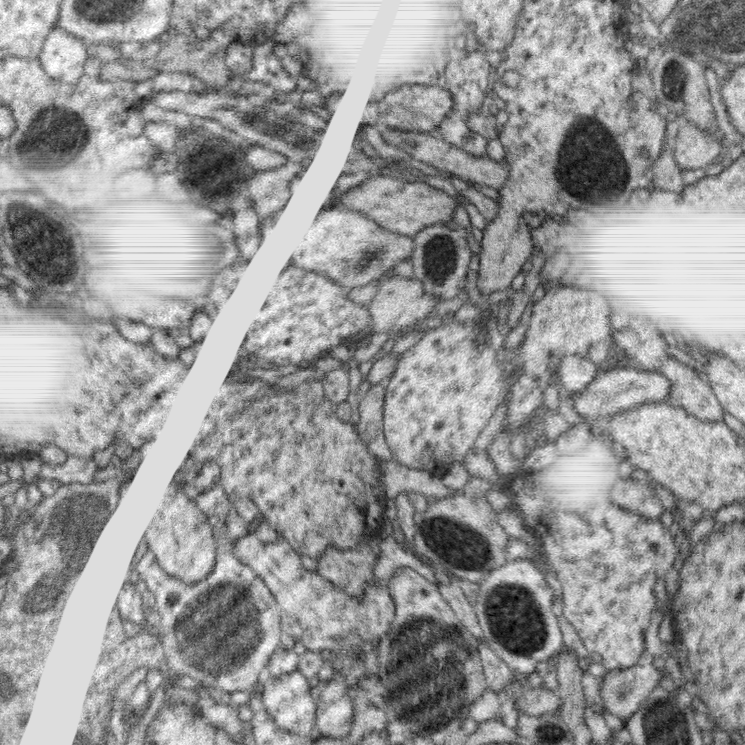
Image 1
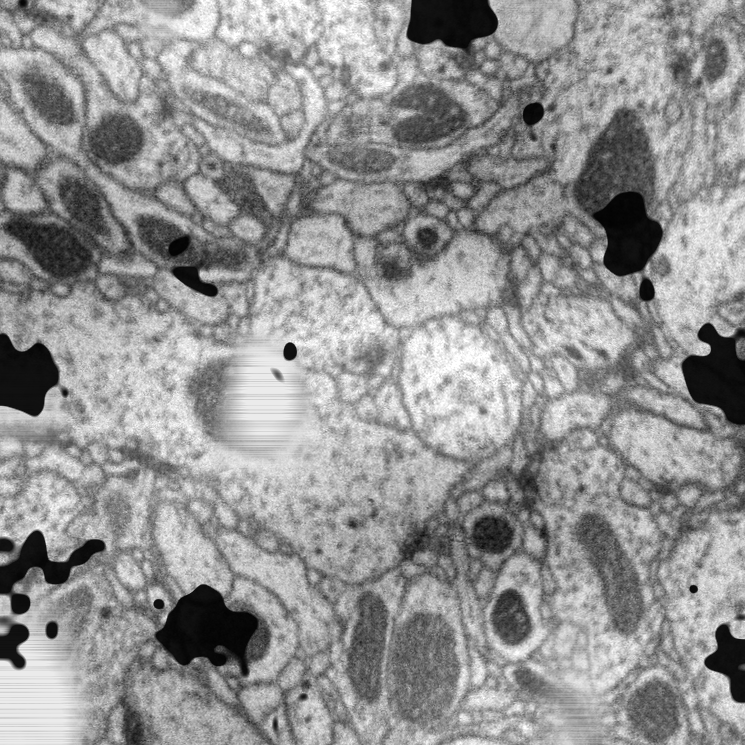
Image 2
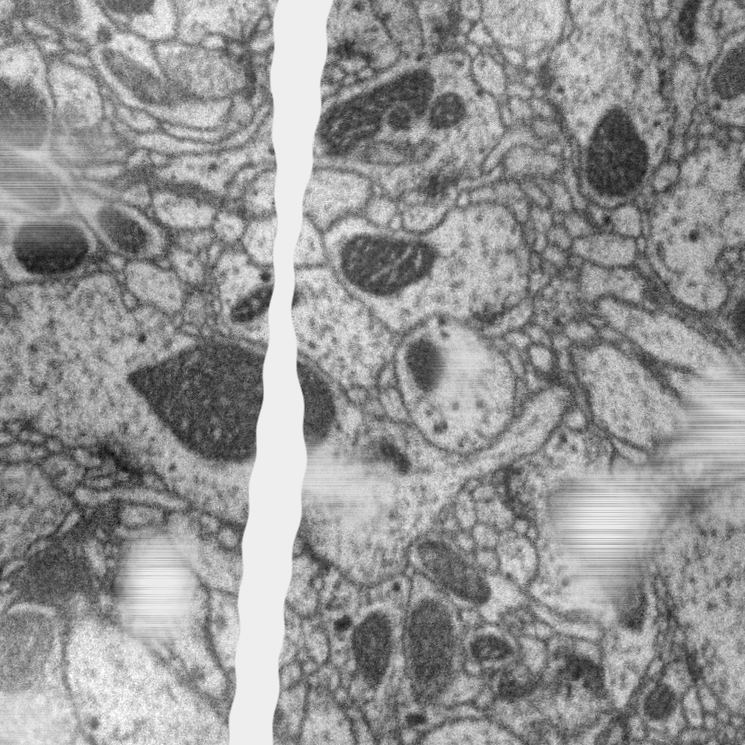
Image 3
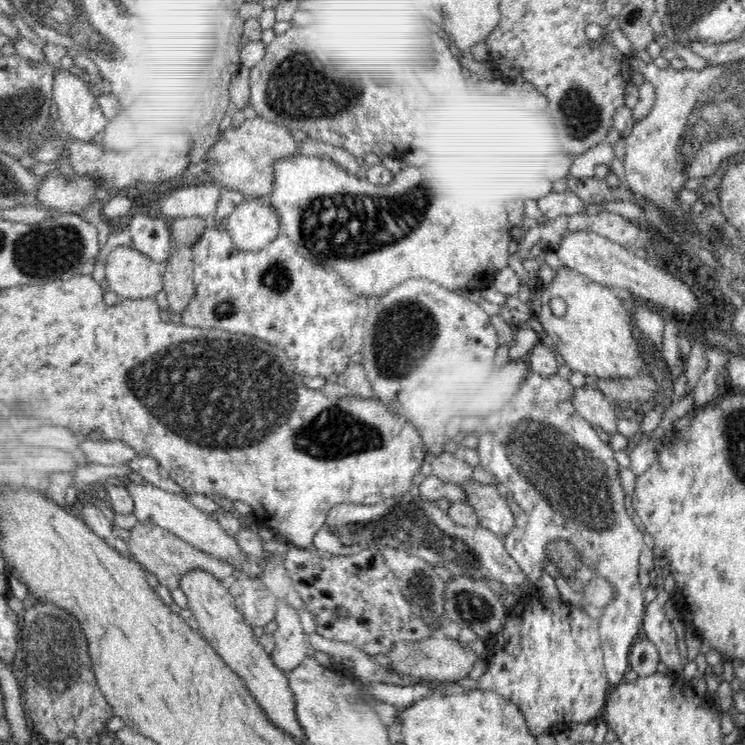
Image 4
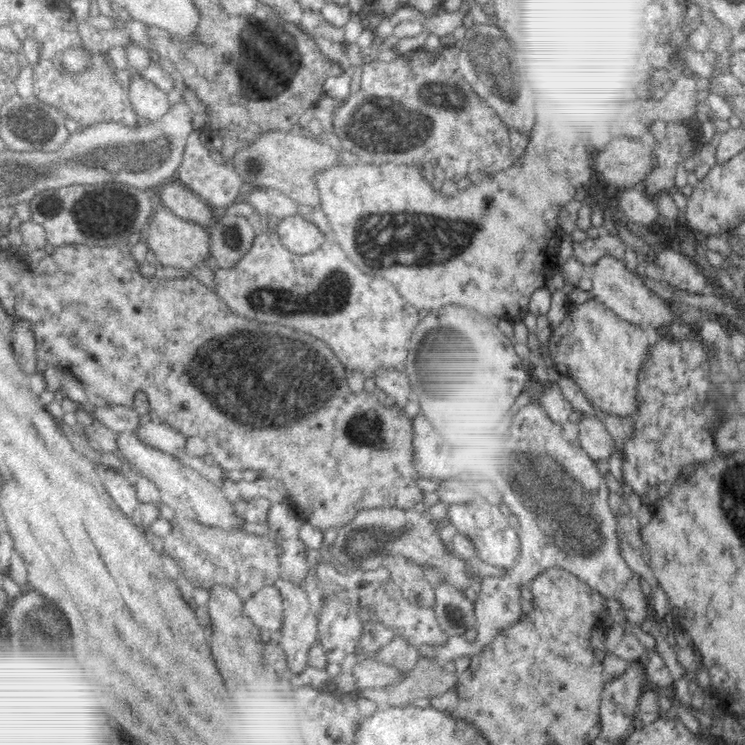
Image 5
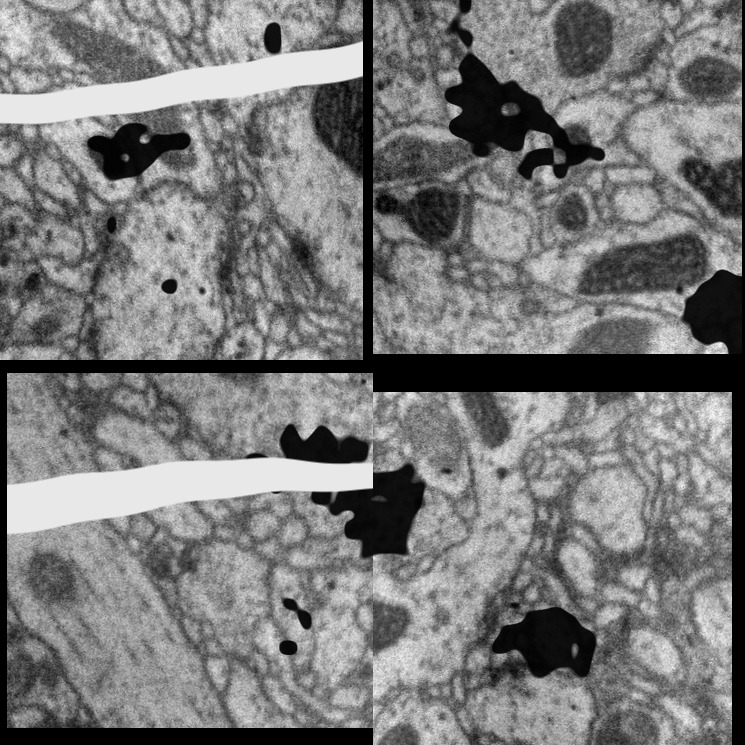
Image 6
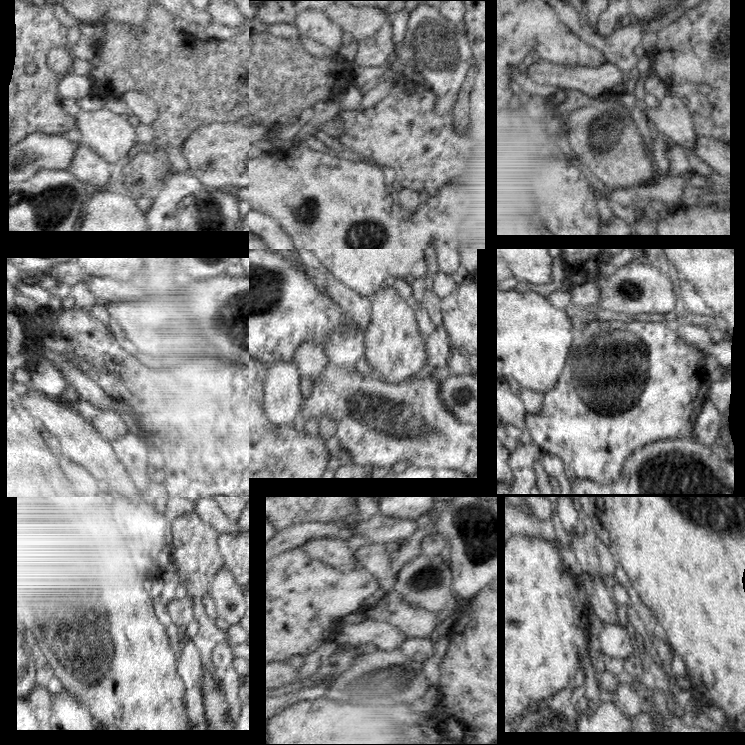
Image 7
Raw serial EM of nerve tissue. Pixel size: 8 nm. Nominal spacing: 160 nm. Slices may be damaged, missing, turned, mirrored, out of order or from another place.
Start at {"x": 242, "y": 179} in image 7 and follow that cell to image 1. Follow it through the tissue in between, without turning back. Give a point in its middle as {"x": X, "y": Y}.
{"x": 402, "y": 207}

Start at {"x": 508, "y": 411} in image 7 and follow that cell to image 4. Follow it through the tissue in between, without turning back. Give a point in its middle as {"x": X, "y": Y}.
{"x": 595, "y": 408}

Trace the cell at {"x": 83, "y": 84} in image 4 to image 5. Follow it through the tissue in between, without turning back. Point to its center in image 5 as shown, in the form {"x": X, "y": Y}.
{"x": 149, "y": 102}

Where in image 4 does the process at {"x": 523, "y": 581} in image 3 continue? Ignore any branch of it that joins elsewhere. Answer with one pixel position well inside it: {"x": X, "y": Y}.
{"x": 493, "y": 509}

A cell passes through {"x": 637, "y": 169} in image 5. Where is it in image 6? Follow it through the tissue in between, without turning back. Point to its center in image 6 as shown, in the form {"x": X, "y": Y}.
{"x": 614, "y": 503}

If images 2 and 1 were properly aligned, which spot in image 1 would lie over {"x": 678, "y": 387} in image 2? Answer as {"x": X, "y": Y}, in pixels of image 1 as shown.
{"x": 683, "y": 358}

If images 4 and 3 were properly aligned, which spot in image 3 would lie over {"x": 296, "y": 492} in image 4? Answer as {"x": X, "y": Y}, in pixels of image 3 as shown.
{"x": 341, "y": 505}

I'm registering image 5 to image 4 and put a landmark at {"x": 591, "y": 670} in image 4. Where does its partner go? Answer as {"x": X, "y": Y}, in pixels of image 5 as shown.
{"x": 586, "y": 713}

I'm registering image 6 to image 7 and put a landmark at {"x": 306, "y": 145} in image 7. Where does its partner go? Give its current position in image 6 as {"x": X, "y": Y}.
{"x": 671, "y": 79}

